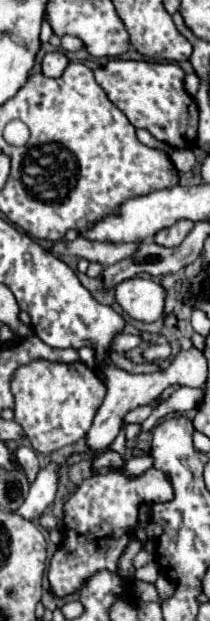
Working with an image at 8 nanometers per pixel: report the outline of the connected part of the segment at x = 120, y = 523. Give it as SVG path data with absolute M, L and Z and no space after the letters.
M116 468L108 474L92 474L86 478L64 502L62 522L64 536L62 544L54 552L48 564L50 592L58 598L66 598L80 588L98 572L118 572L120 558L126 552L128 538L136 530L138 510L142 504L158 504L174 500L174 490L168 474L150 468L140 476L128 476L124 470Z

